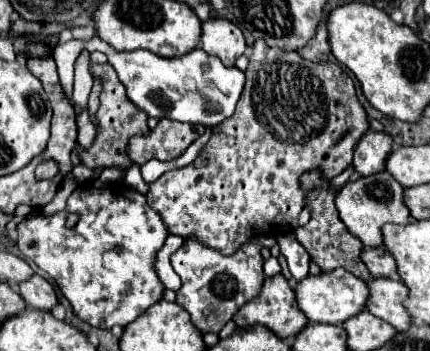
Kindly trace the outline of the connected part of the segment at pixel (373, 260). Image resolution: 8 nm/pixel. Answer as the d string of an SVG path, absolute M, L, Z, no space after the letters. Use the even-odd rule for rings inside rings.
M374 247L374 249L364 249L362 261L370 269L372 277L396 277L396 259L392 253L388 253L386 247Z

